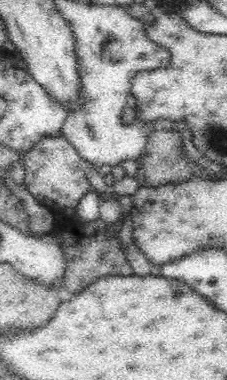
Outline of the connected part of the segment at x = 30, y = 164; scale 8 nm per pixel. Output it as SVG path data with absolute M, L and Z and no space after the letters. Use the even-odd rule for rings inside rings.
M60 135L58 137L42 137L32 149L24 153L25 188L39 201L50 208L56 216L56 224L69 227L73 220L59 215L60 207L76 207L82 195L90 190L88 180L80 170L80 156L74 146Z

